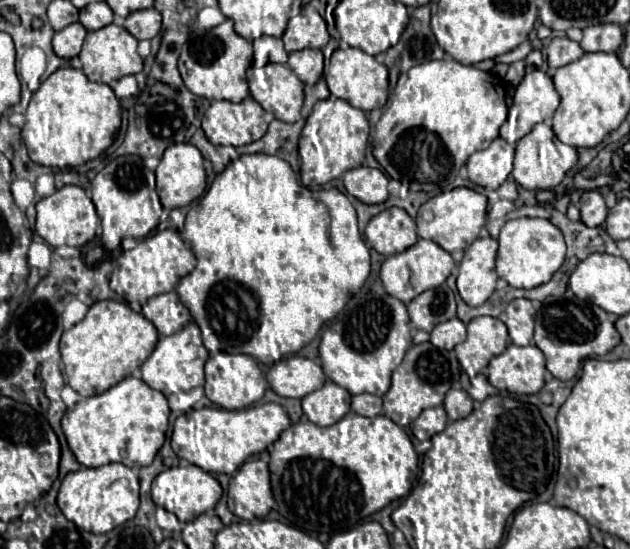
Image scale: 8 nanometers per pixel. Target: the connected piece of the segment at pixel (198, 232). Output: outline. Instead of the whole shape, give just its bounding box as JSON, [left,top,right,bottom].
[176,154,370,364]

